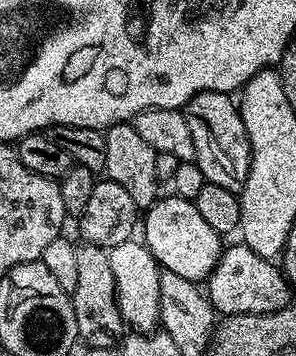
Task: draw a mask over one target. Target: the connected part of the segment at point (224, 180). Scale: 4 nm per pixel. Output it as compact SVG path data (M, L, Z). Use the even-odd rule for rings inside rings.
M200 92L187 102L182 112L186 127L190 127L190 135L194 139L194 160L202 171L205 182L226 187L226 191L239 194L250 171L252 152L250 139L246 135L246 127L242 123L242 115L235 100L222 92Z

